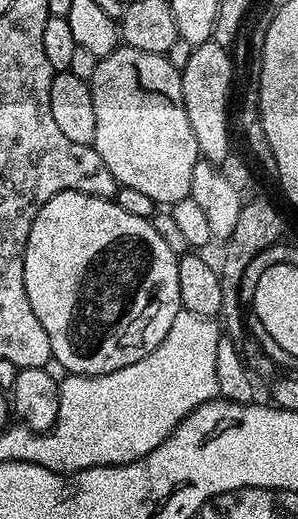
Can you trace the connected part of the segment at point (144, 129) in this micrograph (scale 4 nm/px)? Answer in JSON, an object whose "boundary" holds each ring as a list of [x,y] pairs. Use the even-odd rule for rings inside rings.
{"boundary":[[[127,45],[117,47],[95,66],[92,75],[90,74],[96,122],[94,150],[102,157],[106,169],[114,173],[120,187],[139,189],[157,205],[171,205],[189,198],[192,193],[194,165],[201,158],[201,154],[194,130],[190,127],[186,105],[183,103],[181,72],[174,65],[170,65],[167,57],[142,53]]]}

